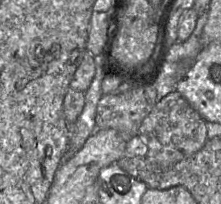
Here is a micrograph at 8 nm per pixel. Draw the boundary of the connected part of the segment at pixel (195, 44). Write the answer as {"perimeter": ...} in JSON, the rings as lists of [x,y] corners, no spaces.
{"perimeter":[[[204,16],[198,17],[197,26],[192,35],[184,42],[175,42],[168,47],[162,68],[152,85],[156,89],[157,102],[176,91],[180,78],[192,67],[193,61],[203,49],[201,30]]]}

